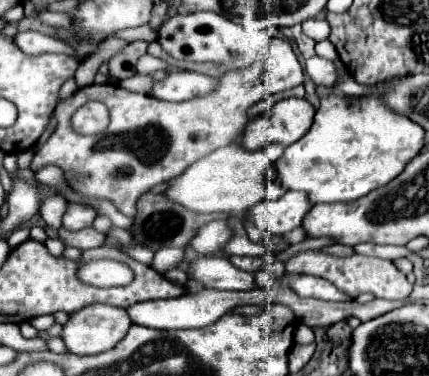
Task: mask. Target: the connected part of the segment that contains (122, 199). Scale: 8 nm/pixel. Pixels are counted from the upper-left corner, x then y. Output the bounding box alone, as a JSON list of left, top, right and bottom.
[30,38,304,216]

